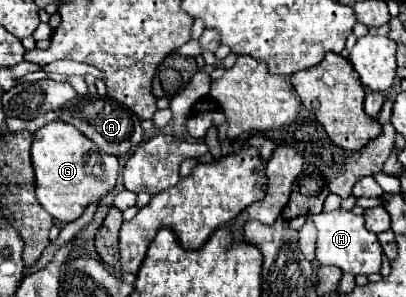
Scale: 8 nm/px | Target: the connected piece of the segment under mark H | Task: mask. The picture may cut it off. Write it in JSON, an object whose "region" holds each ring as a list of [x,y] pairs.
{"region":[[[334,210],[334,212],[320,212],[310,216],[316,230],[318,230],[318,240],[316,240],[316,260],[322,266],[338,266],[342,272],[348,274],[372,274],[380,270],[380,260],[382,260],[382,246],[376,238],[374,232],[364,228],[364,218],[356,216],[354,212],[346,210]]]}

